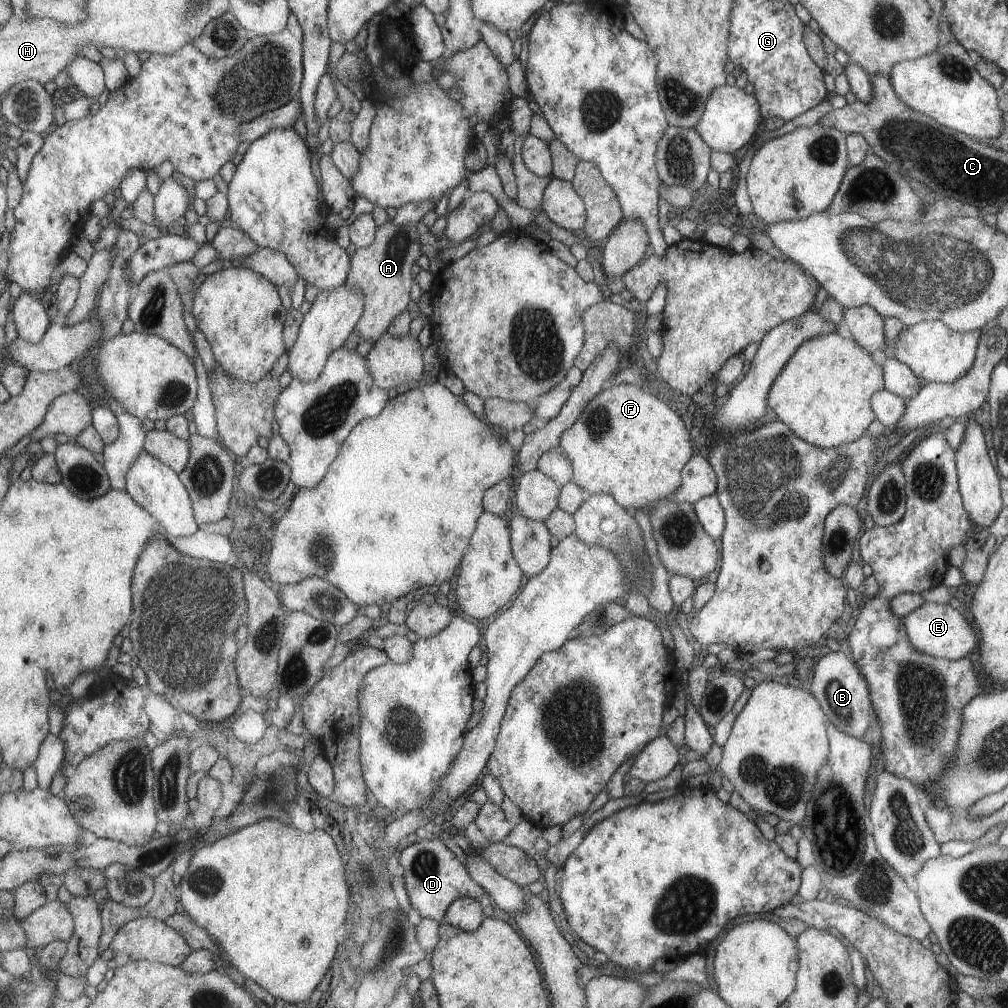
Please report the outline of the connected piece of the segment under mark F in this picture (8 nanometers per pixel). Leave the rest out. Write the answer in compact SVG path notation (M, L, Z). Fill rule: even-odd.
M632 384L604 387L559 437L557 446L571 462L571 481L590 494L610 494L624 508L643 508L665 499L681 484L681 467L692 458L689 432L681 418L649 389Z

